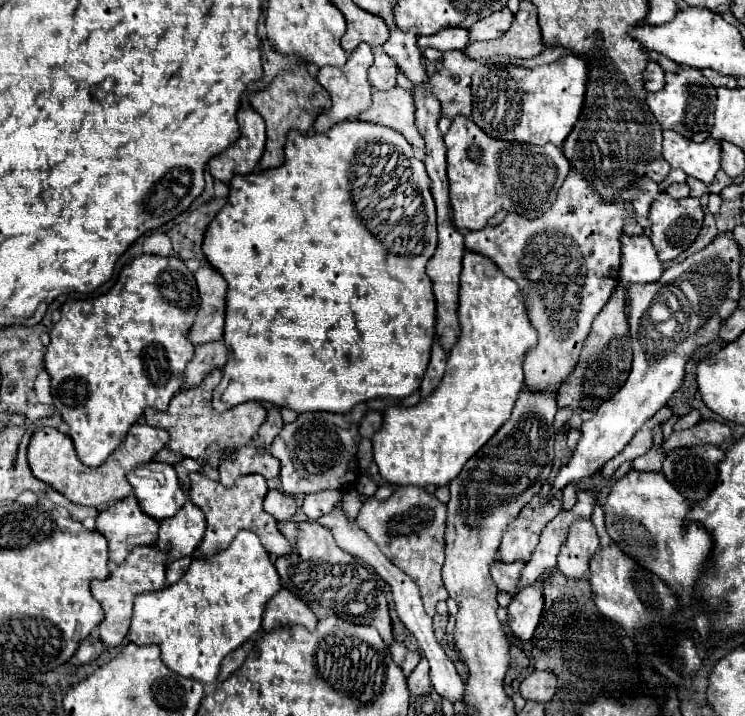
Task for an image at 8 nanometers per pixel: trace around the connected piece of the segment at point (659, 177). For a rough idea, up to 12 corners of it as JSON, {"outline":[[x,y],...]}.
{"outline":[[662,158],[646,166],[646,176],[658,184],[670,166]]}

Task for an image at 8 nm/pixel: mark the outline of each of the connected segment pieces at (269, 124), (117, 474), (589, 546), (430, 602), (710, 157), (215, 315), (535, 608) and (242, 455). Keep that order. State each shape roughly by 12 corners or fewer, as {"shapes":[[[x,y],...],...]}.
{"shapes":[[[306,64],[250,104],[266,122],[260,170],[284,162],[288,130],[306,134],[330,96]],[[136,422],[98,468],[70,436],[42,426],[28,466],[74,504],[132,494],[126,472],[166,446],[166,430]],[[574,520],[558,554],[558,570],[584,578],[600,544],[594,524]],[[418,486],[366,498],[356,524],[418,584],[442,584],[446,506]],[[662,132],[662,158],[704,184],[720,170],[714,138]],[[204,264],[196,274],[200,310],[194,346],[222,340],[226,280]],[[528,586],[508,606],[508,626],[520,640],[532,638],[544,598]],[[254,448],[232,450],[218,472],[224,486],[238,476],[262,474],[276,478],[280,464],[270,452]]]}

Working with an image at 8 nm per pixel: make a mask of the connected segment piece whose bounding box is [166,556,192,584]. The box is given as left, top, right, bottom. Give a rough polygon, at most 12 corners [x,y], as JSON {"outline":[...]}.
{"outline":[[192,556],[170,562],[166,568],[168,584],[178,582],[188,570]]}

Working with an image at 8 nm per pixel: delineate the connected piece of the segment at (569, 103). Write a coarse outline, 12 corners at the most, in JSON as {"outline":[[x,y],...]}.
{"outline":[[490,58],[472,120],[498,140],[562,146],[582,112],[586,60]]}

